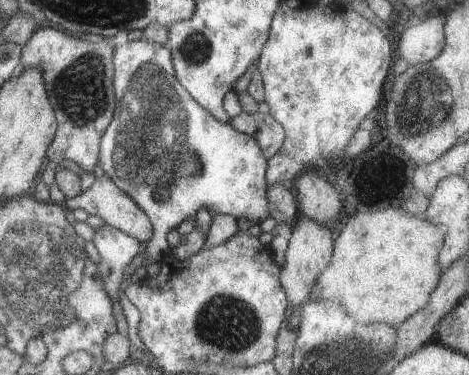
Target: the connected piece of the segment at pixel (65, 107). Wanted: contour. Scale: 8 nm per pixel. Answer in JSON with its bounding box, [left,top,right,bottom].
[16,22,117,173]

